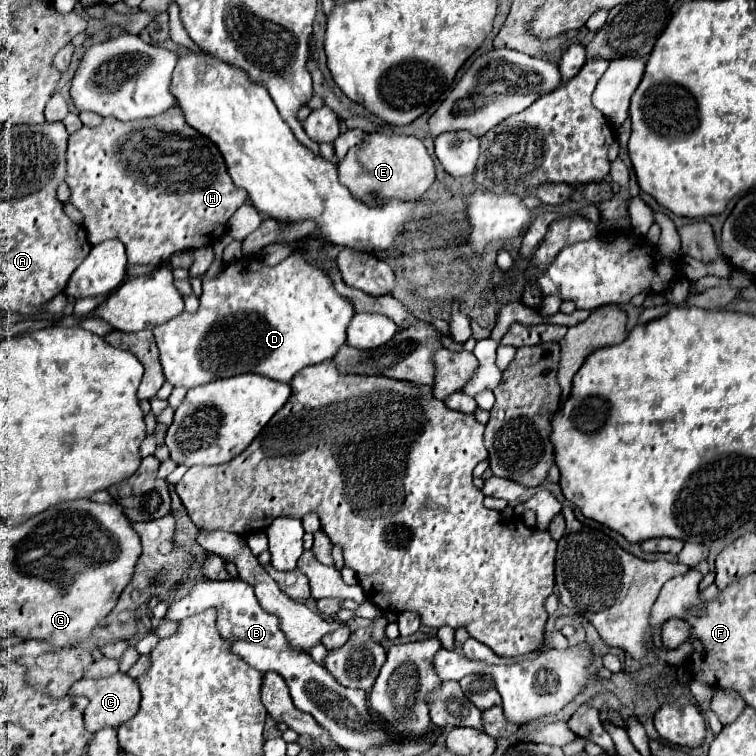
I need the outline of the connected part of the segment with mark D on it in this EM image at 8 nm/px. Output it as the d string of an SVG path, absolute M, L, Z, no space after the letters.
M291 255L275 267L267 267L257 259L241 259L227 265L215 279L205 279L197 313L181 313L173 321L155 327L153 333L161 351L165 379L173 387L191 389L241 373L259 373L281 383L289 383L299 369L323 363L335 355L347 339L345 331L353 315L353 305L335 293L331 279L315 265L303 261L303 257Z

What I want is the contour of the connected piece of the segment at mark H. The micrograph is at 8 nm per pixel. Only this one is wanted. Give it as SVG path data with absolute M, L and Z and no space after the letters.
M171 107L149 119L119 121L107 117L99 127L81 127L69 137L67 169L65 181L71 189L71 203L85 215L83 227L87 229L91 245L103 239L119 239L127 247L129 263L161 265L179 251L215 243L227 231L223 223L227 223L247 199L247 191L235 187L231 181L215 143L189 127L179 107Z

